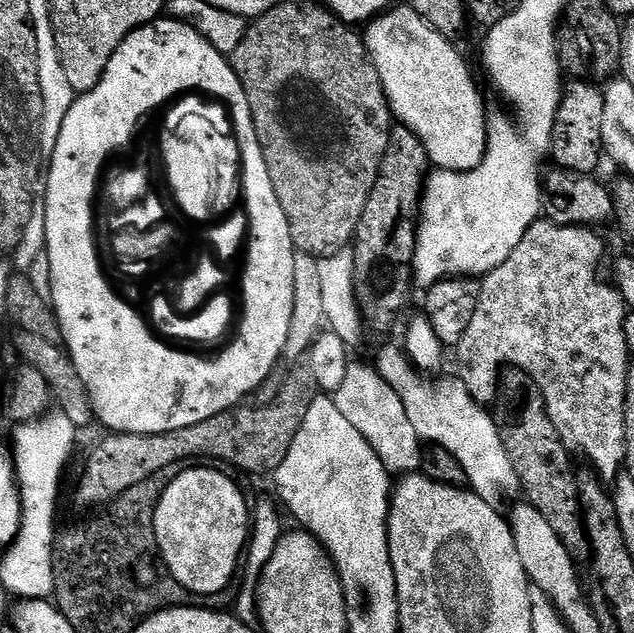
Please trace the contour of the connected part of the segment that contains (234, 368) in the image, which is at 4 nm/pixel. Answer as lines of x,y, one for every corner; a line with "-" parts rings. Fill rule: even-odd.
158,19
147,24
142,29
137,29
131,35
127,35
127,39
123,39
123,43
117,48
115,55
111,55
111,63
107,63
107,71
103,71
96,87
80,94
74,100
71,111
67,111
67,115
63,119
63,127
59,131
59,139
55,143
55,151
47,161
47,176
43,181
43,208
47,219
45,253
51,263
51,304
54,313
57,314
64,348
67,350
69,358
75,363
75,371
79,371
79,379
83,379
83,387
93,405
94,418
98,422
102,421
110,434
130,433
139,436
155,436
202,423
205,419
219,415
220,412
240,406
249,393
255,391
268,379
272,369
282,360
288,331
291,328
292,309
295,303
295,246
291,239
291,227
287,223
287,215
283,215
283,207
279,207
279,195
275,195
275,183
271,183
271,171
267,171
267,159
263,159
263,147
259,143
259,135
255,135
255,127
252,123
242,124
237,132
237,142
239,147
243,147
244,162
241,171
244,189
239,183
202,185
199,189
201,196
209,198
209,203
215,205
217,213
208,213
207,211
203,221
190,219
185,222
183,219
171,215
171,211
169,213
162,212
152,222
153,225
146,223
149,227
149,242
142,244
138,249
130,249
129,245
133,245
133,227
137,221
128,217
129,205
137,212
137,215
142,214
147,207
156,207
159,208
159,211
163,211
169,207
169,195
172,190
172,185
163,185
163,148
155,147
155,139
147,140
141,133
139,115
146,114
152,109
160,109
181,92
190,93
195,88
209,89
213,93
221,94
232,102
236,110
241,112
249,108
247,95
235,75
230,58
226,54
215,51
215,47
211,47
211,43
207,43
207,39
203,39
203,35
199,35
199,31
195,31
187,23
172,19
-
242,191
245,192
245,205
237,205
238,194
-
221,232
225,233
227,240
233,241
229,245
230,257
214,256
212,252
203,249
204,233
209,237
217,237
-
203,261
213,261
215,271
221,273
221,281
218,281
205,297
201,297
201,303
197,303
197,307
185,309
183,307
183,285
189,283
189,279
203,265

